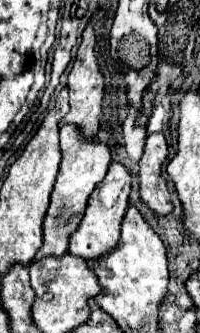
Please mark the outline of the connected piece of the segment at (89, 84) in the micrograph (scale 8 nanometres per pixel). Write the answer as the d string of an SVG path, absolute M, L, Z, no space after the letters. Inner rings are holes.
M89 23L87 29L83 31L83 41L79 45L75 63L73 63L73 67L69 71L67 87L69 87L69 95L71 95L71 101L69 101L71 111L61 121L61 125L73 123L73 125L81 127L81 131L87 137L95 137L95 133L99 129L101 109L103 109L103 89L105 89L105 81L103 81L103 75L101 75L101 69L99 69L99 59L97 59L93 47L95 47L95 31L93 31L93 25Z

